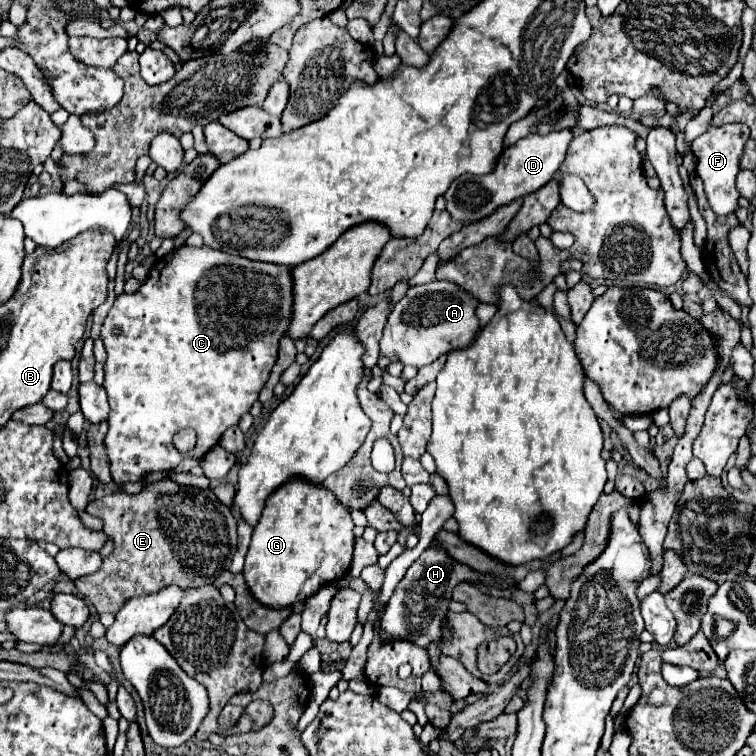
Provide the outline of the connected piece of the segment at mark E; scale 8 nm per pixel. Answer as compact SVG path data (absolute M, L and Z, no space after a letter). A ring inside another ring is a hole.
M165 478L149 484L139 494L113 492L103 496L101 500L93 500L87 506L87 512L99 516L105 522L103 532L115 540L115 550L111 556L103 558L101 568L95 574L81 576L75 580L77 590L91 600L99 614L117 614L125 600L141 596L143 592L157 592L157 588L169 584L177 584L183 588L213 584L219 572L229 568L237 548L237 518L229 506L217 500L211 488L187 488Z

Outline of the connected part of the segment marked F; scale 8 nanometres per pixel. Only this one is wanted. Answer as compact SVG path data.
M728 123L723 126L711 126L705 134L697 136L691 144L691 150L697 158L695 172L701 176L705 184L707 200L717 214L729 214L737 208L739 192L735 188L735 178L739 172L739 158L743 152L743 146L749 138L749 128L743 123Z

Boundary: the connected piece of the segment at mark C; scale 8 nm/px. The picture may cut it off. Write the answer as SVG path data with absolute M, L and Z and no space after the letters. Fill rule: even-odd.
M181 246L171 250L169 254L165 254L163 258L159 258L151 272L147 282L135 292L135 294L121 294L113 308L109 310L109 316L105 318L103 330L101 330L101 340L105 344L107 350L107 362L105 362L105 382L103 388L107 390L109 396L109 406L111 406L111 414L109 414L109 432L105 436L105 446L107 446L107 458L111 462L111 476L115 484L123 484L123 482L137 482L141 480L141 476L145 472L151 470L169 470L175 468L183 458L201 458L203 454L207 454L223 436L223 432L231 426L235 426L243 414L247 414L253 406L253 402L259 398L261 388L265 386L269 372L277 360L277 350L279 350L279 340L285 336L291 318L293 318L293 276L291 276L291 266L281 266L281 264L269 264L269 262L255 262L249 258L241 258L241 256L233 256L233 254L225 254L219 250L213 250L209 246ZM113 330L119 330L119 334L115 334ZM181 428L193 428L197 430L197 446L187 452L181 454L175 446L173 446L173 434Z

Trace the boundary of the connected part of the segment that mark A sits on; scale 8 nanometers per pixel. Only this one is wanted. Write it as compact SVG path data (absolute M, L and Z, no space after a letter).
M433 280L423 286L411 286L387 318L383 338L379 342L379 364L401 362L405 366L409 364L421 368L435 362L441 354L447 354L453 348L469 346L479 330L479 320L475 316L477 304L479 300L447 280Z

